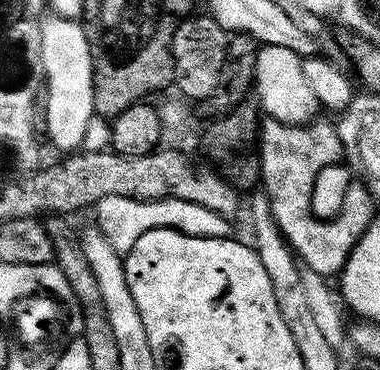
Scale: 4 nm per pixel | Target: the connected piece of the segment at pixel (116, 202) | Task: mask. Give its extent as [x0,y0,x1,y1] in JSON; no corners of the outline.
[96,195,230,255]

